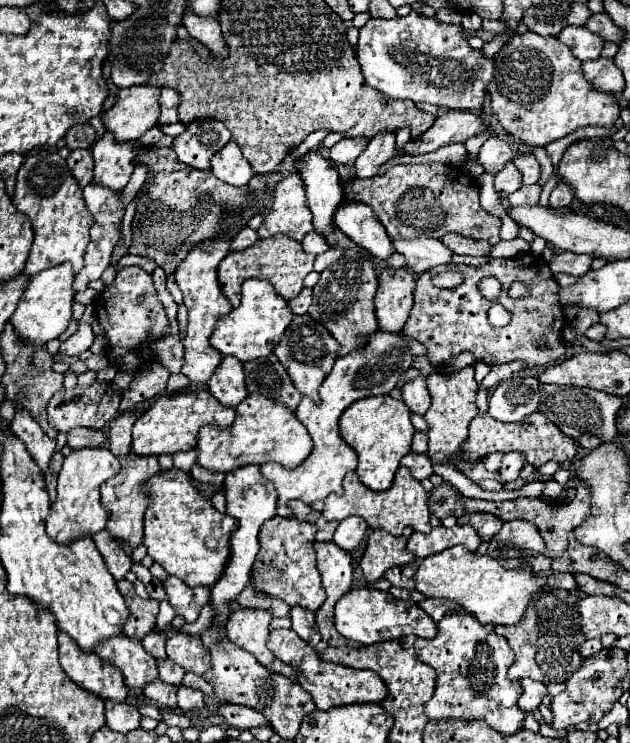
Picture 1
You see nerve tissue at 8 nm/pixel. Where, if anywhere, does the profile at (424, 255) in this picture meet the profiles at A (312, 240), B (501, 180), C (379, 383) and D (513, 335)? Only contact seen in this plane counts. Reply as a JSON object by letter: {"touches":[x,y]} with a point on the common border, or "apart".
{"A":"apart","B":"apart","C":"apart","D":{"touches":[434,268]}}

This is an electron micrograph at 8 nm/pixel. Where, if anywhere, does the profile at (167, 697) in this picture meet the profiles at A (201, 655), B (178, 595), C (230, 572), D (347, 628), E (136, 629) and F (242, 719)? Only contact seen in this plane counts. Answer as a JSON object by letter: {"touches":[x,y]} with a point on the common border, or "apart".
{"A":"apart","B":"apart","C":"apart","D":"apart","E":"apart","F":"apart"}

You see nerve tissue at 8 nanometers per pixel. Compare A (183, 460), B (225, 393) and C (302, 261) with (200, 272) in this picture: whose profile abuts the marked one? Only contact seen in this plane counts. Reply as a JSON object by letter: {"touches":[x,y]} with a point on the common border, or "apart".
{"A":"apart","B":{"touches":[215,371]},"C":{"touches":[219,284]}}

